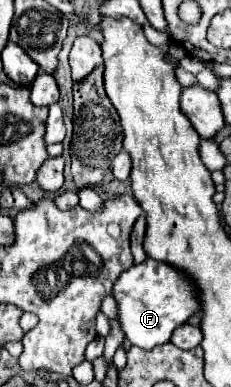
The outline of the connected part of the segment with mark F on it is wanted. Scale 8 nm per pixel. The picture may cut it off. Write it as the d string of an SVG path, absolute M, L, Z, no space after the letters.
M146 259L124 271L120 279L116 279L112 295L118 303L118 321L122 331L126 333L126 339L146 351L154 349L156 345L168 343L172 331L186 323L190 315L200 309L192 281L168 263L154 259Z

